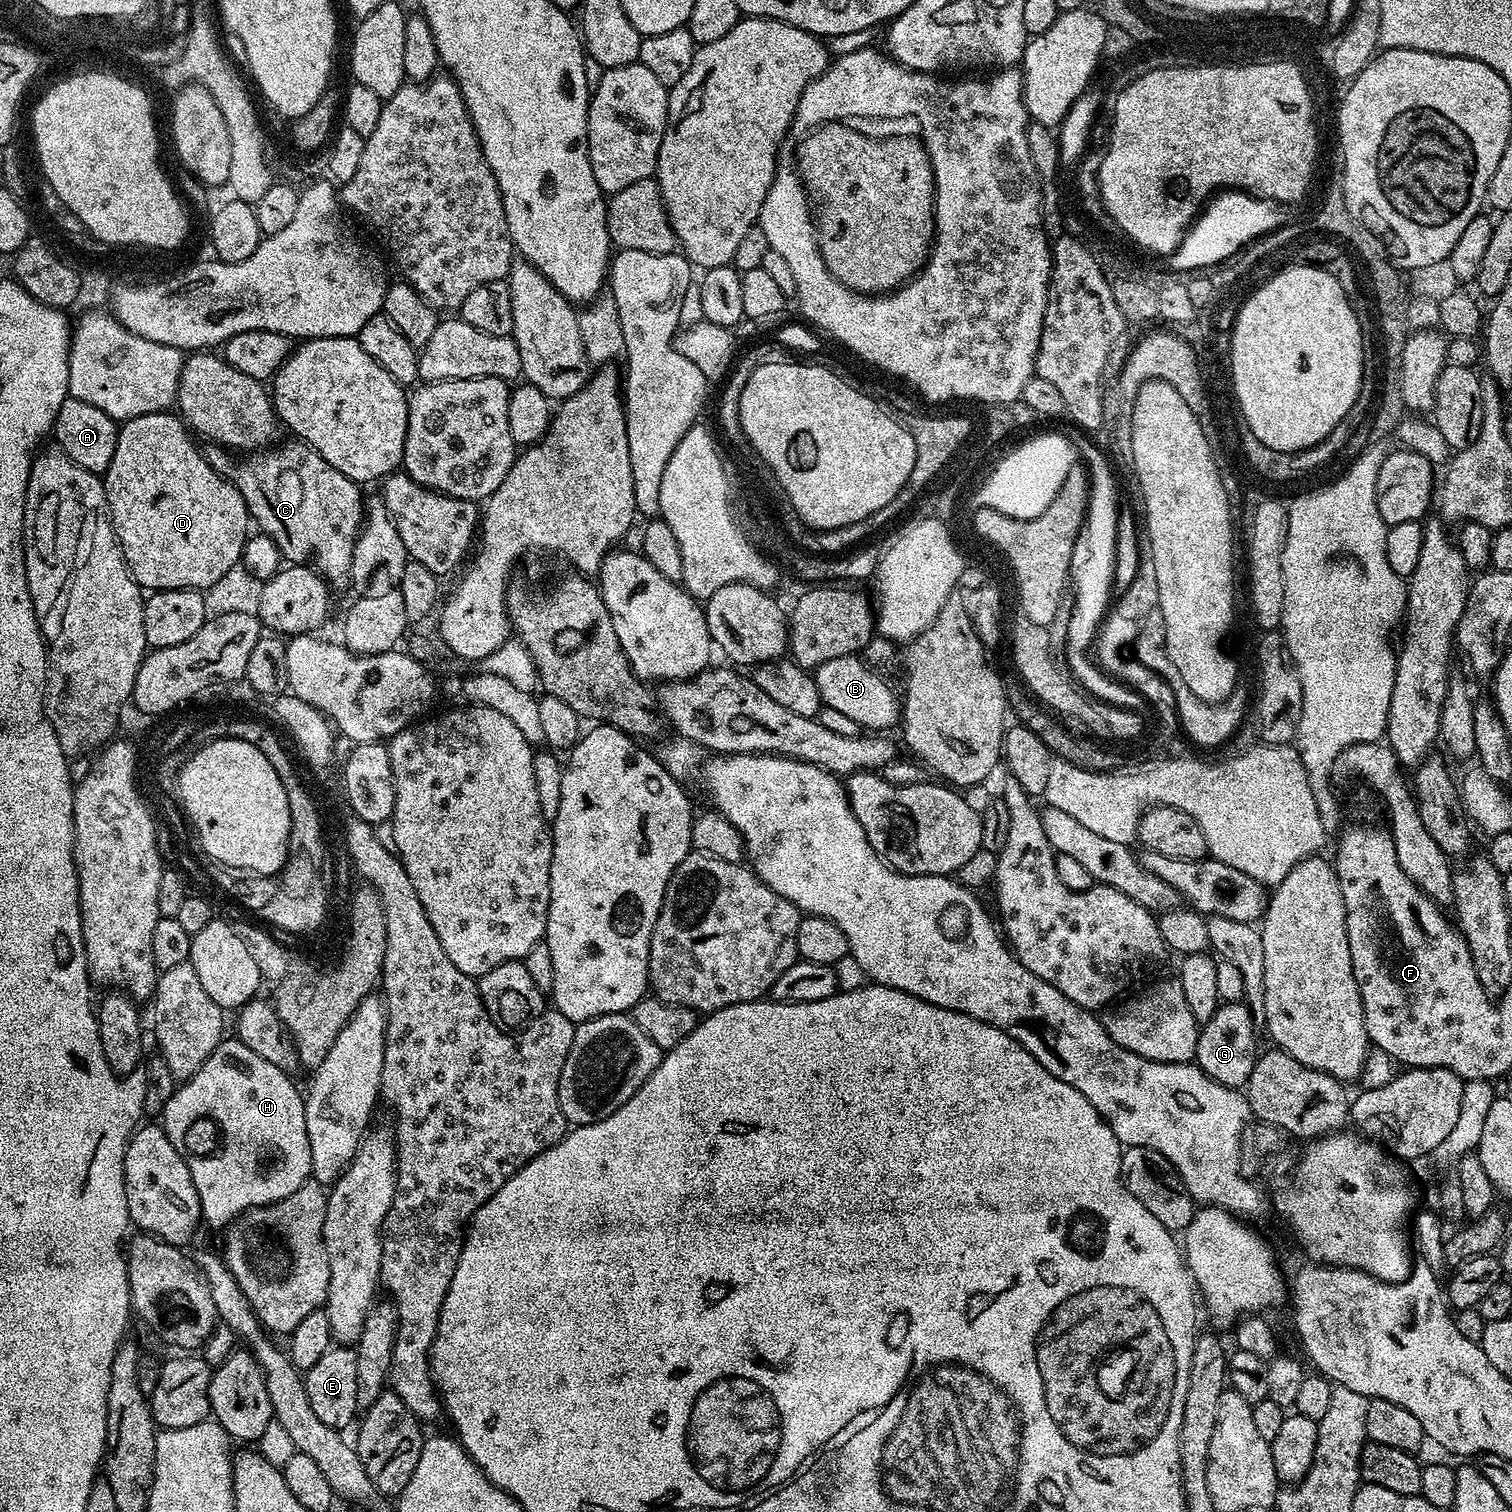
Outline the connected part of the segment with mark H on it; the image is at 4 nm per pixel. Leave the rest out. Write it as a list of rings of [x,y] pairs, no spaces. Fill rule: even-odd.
[[[225,1038],[220,1041],[220,1045],[202,1062],[202,1066],[188,1080],[183,1081],[177,1087],[176,1093],[166,1102],[162,1113],[162,1127],[164,1133],[174,1142],[174,1150],[182,1154],[186,1166],[190,1170],[190,1178],[194,1178],[194,1190],[198,1190],[198,1202],[200,1203],[200,1215],[205,1225],[223,1230],[236,1219],[243,1216],[251,1208],[263,1208],[266,1204],[273,1204],[282,1198],[290,1198],[294,1190],[298,1190],[303,1184],[309,1183],[312,1174],[312,1163],[310,1162],[310,1138],[306,1134],[306,1110],[304,1109],[304,1096],[296,1089],[293,1077],[282,1071],[274,1062],[266,1062],[266,1058],[258,1058],[254,1050],[250,1050],[235,1038]]]

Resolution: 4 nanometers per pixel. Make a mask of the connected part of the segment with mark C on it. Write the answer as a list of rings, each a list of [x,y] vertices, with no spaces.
[[[303,442],[291,443],[281,448],[253,450],[237,464],[237,457],[226,448],[209,447],[206,455],[214,471],[236,485],[255,527],[257,524],[256,528],[277,544],[285,561],[311,565],[329,585],[347,585],[356,540],[364,522],[365,493],[360,493],[357,481],[334,470],[313,448]]]

